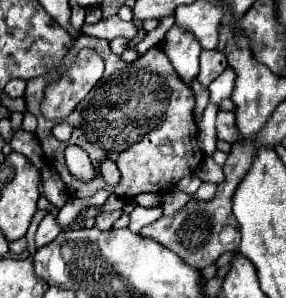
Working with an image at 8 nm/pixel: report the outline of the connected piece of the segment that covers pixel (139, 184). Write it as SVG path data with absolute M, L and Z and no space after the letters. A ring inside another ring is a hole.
M80 35L76 37L72 51L66 55L62 67L56 73L28 81L24 101L26 101L26 109L38 117L36 137L42 145L44 155L50 155L50 163L64 179L64 185L70 197L76 197L76 199L90 199L100 189L106 189L124 199L134 199L136 195L146 191L164 193L174 189L182 177L192 175L204 157L196 143L198 129L192 119L194 91L186 83L180 83L180 79L176 79L176 71L172 69L172 65L168 63L168 57L158 45L150 47L136 61L126 63L120 55L110 51L110 45L106 39ZM84 47L94 49L104 59L106 71L102 79L96 83L96 87L84 99L82 103L84 109L82 111L76 109L74 115L68 115L68 123L74 125L74 131L72 131L72 137L66 143L62 143L52 135L52 127L56 125L56 121L50 121L40 113L40 103L44 97L44 89L54 79L54 75L58 77L60 71L66 71L74 63L76 53ZM68 143L82 147L90 155L94 167L100 167L104 159L112 159L122 175L120 183L108 185L100 177L92 181L92 187L86 183L84 185L78 183L68 173L64 163L64 149Z

